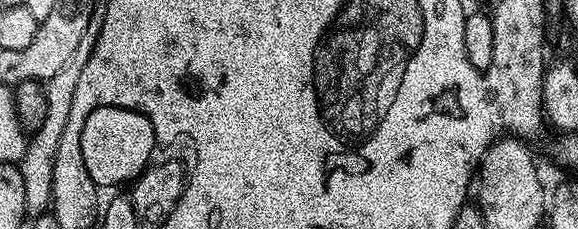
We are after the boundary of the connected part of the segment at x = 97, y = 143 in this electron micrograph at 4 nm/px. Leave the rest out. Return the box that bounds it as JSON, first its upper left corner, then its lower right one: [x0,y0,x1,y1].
[81,106,158,188]

